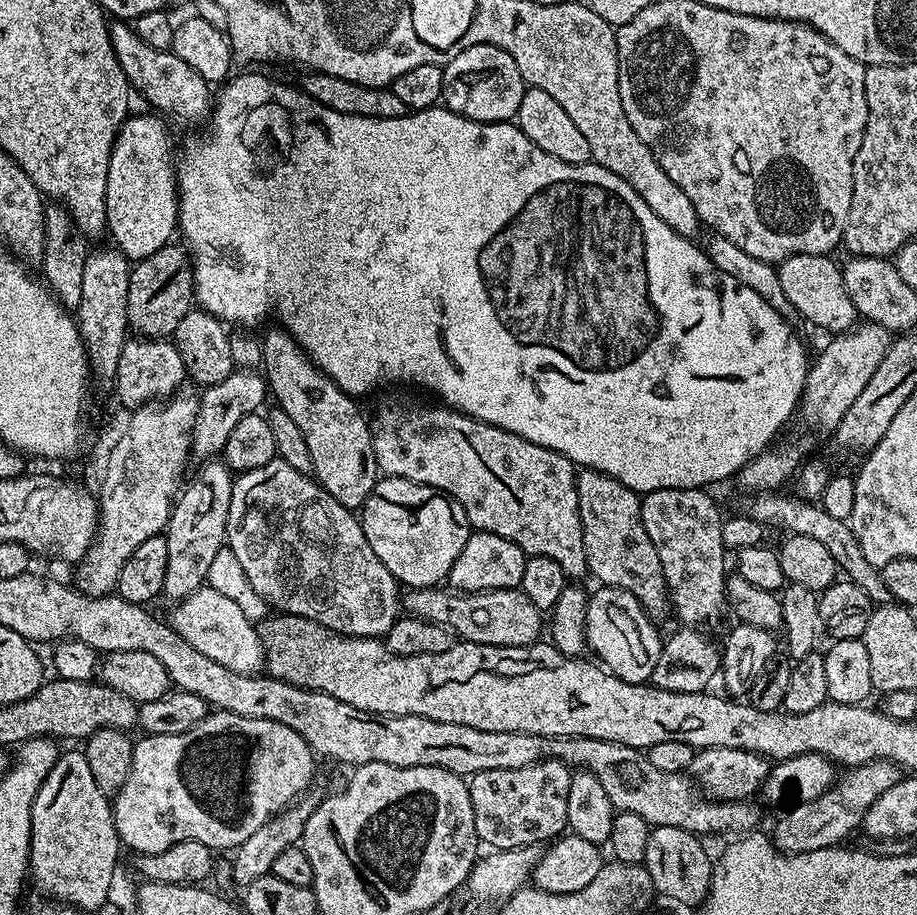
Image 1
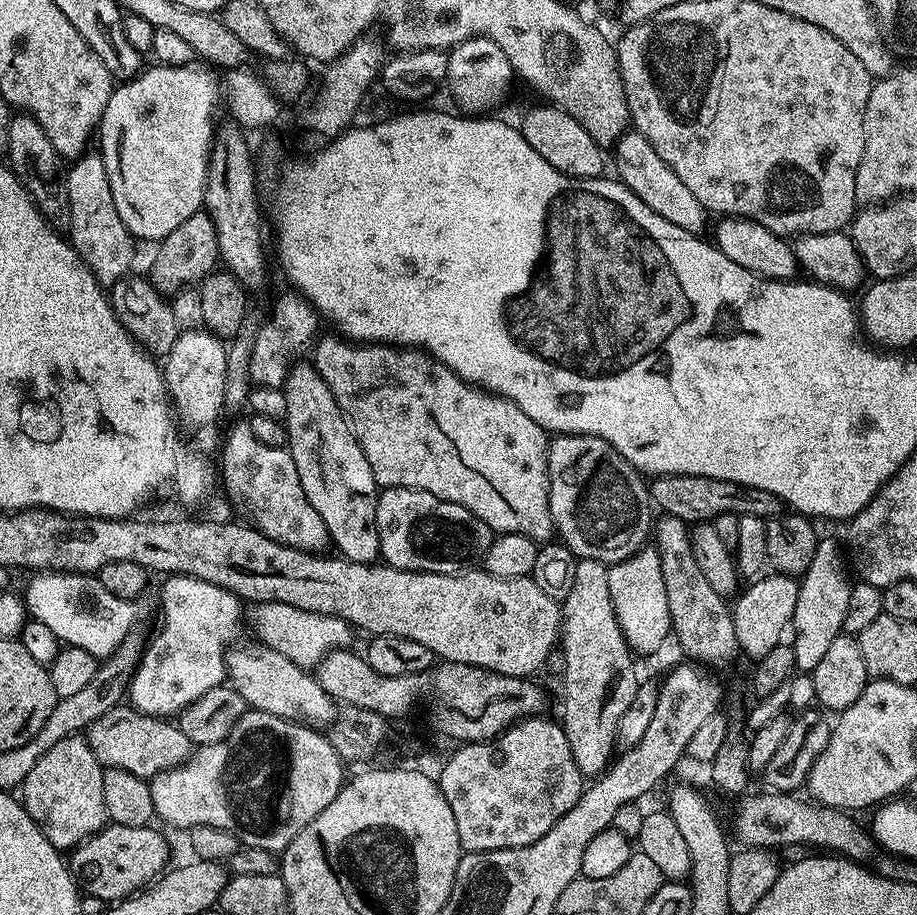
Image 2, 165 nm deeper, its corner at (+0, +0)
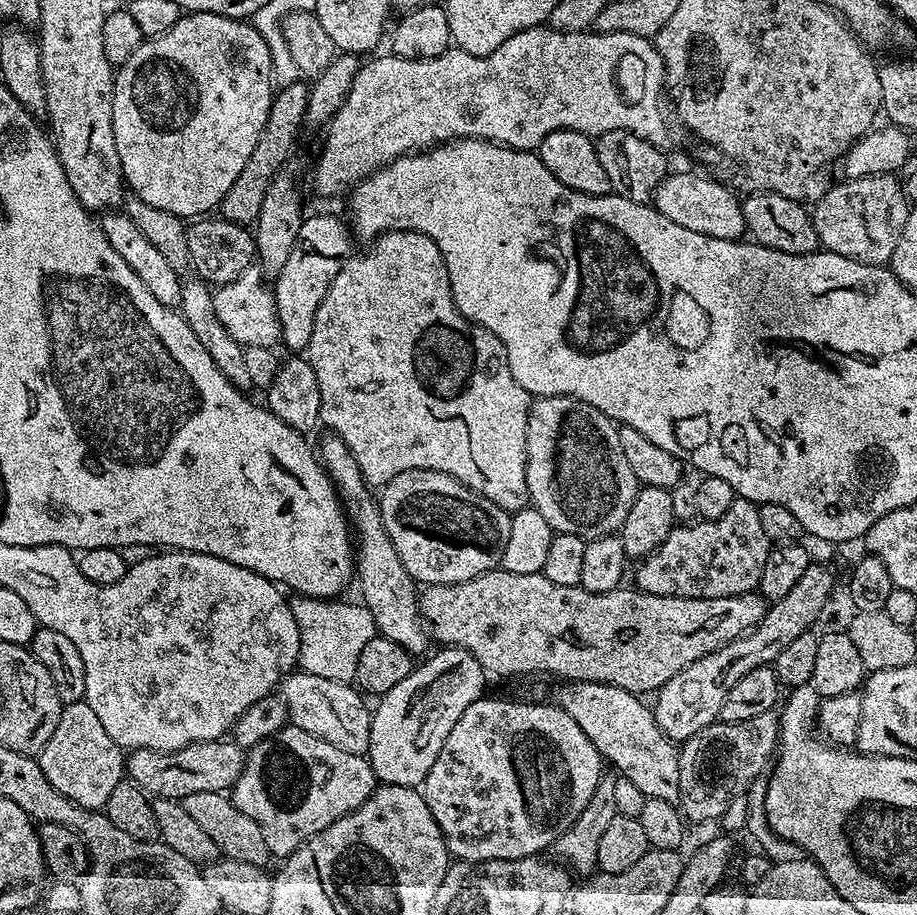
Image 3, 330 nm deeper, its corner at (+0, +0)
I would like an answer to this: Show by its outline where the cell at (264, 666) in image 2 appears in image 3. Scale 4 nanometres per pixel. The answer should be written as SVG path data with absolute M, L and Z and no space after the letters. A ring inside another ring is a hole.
M296 670L284 677L278 694L286 702L289 721L295 727L306 730L306 734L314 734L314 738L322 738L350 754L362 756L367 753L370 742L372 712L369 705L364 705L365 697L351 683L344 683L343 679L318 678L318 674Z

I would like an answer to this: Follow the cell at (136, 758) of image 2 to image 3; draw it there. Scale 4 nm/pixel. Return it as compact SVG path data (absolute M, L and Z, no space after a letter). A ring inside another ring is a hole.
M228 738L194 742L173 752L134 748L126 756L126 776L149 797L182 802L190 794L227 793L238 782L245 759L245 749Z

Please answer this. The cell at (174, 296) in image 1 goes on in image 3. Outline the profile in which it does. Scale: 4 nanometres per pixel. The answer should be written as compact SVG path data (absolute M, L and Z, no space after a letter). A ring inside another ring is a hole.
M297 82L285 88L280 88L273 95L270 114L266 114L266 126L260 131L258 146L254 150L254 154L250 154L250 159L246 161L246 166L242 166L242 174L238 178L238 182L234 182L234 186L230 186L230 190L224 195L224 200L218 209L219 215L225 220L231 220L236 224L245 226L255 225L258 214L262 210L262 198L266 198L266 190L270 186L270 182L274 177L281 175L282 168L280 168L280 164L287 162L288 155L291 154L292 147L295 146L296 139L300 136L300 127L305 127L308 89L309 85L307 83Z

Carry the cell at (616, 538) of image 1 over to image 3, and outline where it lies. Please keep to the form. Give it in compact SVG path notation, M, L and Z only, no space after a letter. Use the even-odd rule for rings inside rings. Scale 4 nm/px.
M541 396L533 399L528 405L528 421L526 422L526 486L528 487L528 499L531 507L538 510L538 514L542 514L542 518L546 518L546 522L550 522L553 533L565 532L566 534L578 534L585 540L585 542L593 540L594 538L602 538L603 536L610 536L619 533L622 522L626 520L626 514L630 512L630 506L634 504L634 498L638 491L638 485L634 478L630 466L626 462L626 457L622 454L622 442L618 442L618 428L617 425L606 414L602 414L602 410L598 410L594 406L590 406L586 402L582 402L578 398L570 398L569 396Z

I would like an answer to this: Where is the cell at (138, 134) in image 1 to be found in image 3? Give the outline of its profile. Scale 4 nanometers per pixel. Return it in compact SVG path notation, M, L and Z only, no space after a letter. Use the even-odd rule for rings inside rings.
M194 12L181 15L180 21L166 34L145 39L144 44L138 46L134 54L130 54L128 61L119 65L112 89L114 146L118 146L118 158L122 166L124 182L130 189L131 195L142 198L142 202L150 202L150 206L158 206L158 210L170 210L170 214L181 218L200 218L219 209L224 195L230 190L230 186L234 186L234 182L238 182L242 174L242 166L246 166L250 154L254 154L258 146L260 131L266 126L266 114L270 114L273 95L270 46L266 46L266 38L262 38L262 34L258 34L256 27L247 19L232 20L228 16Z

